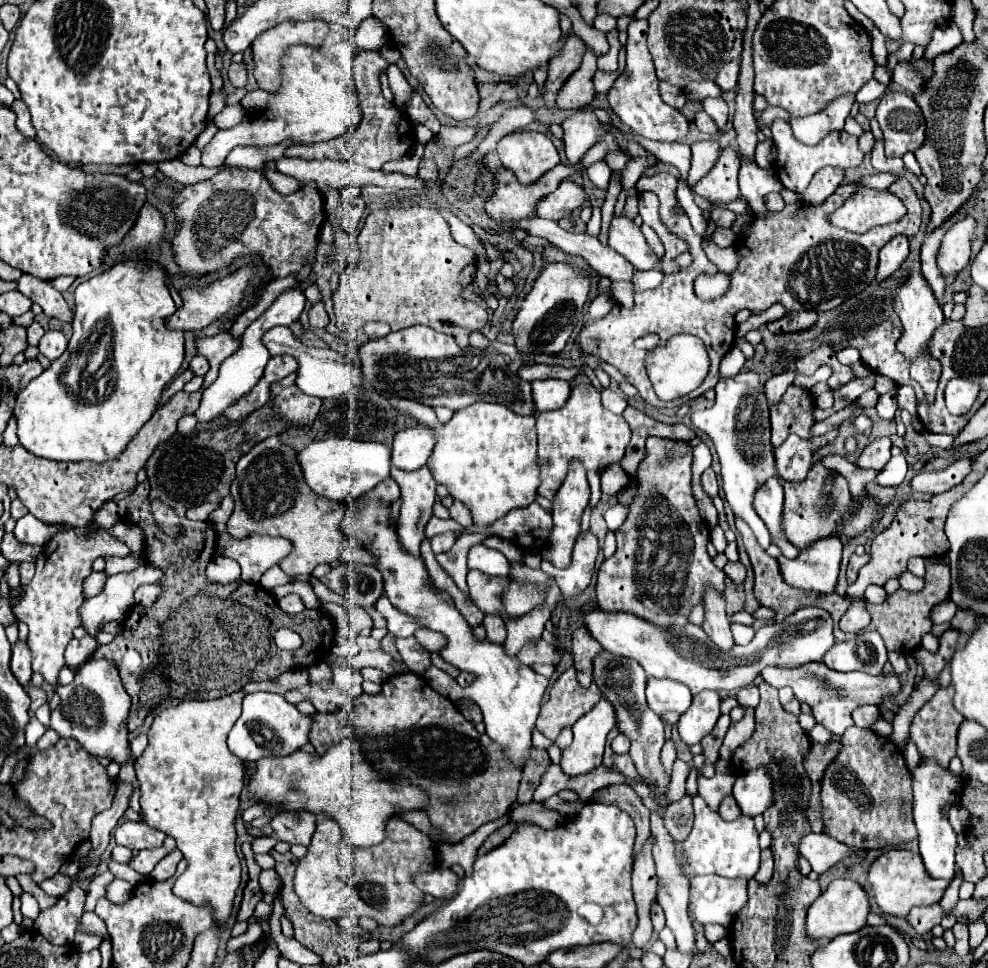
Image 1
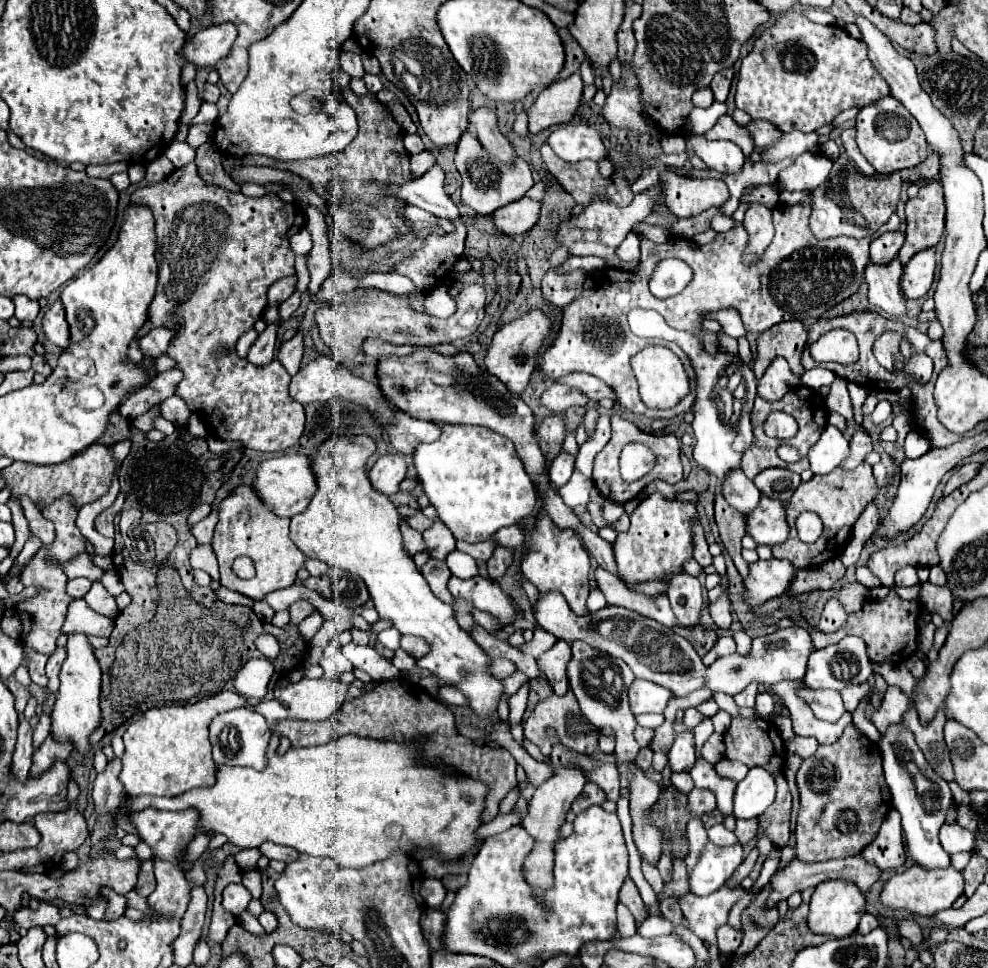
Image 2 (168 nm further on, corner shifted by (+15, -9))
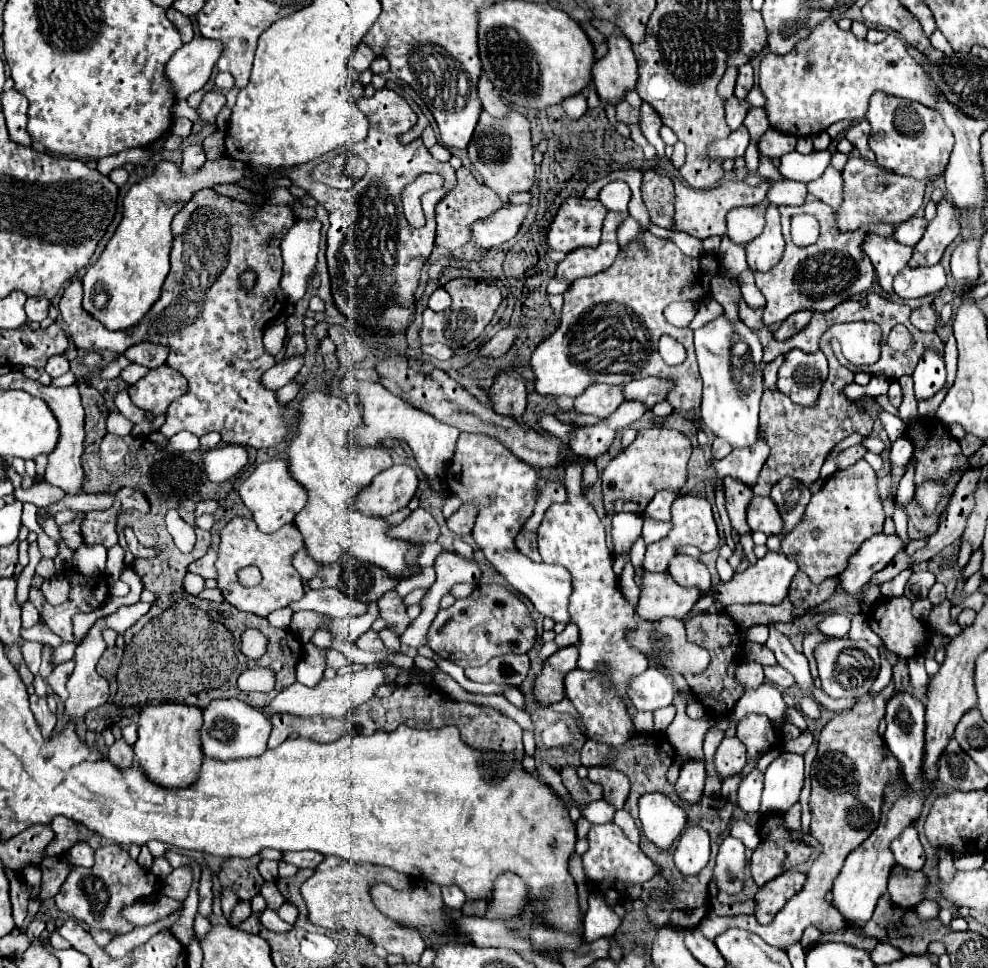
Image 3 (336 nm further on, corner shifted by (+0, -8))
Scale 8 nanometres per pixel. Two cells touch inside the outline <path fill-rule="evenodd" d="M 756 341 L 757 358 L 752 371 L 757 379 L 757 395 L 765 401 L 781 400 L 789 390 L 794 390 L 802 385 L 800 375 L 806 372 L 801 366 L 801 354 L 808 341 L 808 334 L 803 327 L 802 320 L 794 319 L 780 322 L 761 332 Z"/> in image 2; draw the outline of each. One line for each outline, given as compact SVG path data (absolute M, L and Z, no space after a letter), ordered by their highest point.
M794 319L780 322L761 332L756 341L757 358L753 364L757 381L769 365L773 363L774 358L783 357L796 375L802 375L806 370L801 366L801 354L808 341L808 334L803 327L802 320Z
M785 358L773 359L763 377L756 385L757 395L765 401L773 402L781 400L789 390L794 390L802 385L800 375L792 372L790 365Z

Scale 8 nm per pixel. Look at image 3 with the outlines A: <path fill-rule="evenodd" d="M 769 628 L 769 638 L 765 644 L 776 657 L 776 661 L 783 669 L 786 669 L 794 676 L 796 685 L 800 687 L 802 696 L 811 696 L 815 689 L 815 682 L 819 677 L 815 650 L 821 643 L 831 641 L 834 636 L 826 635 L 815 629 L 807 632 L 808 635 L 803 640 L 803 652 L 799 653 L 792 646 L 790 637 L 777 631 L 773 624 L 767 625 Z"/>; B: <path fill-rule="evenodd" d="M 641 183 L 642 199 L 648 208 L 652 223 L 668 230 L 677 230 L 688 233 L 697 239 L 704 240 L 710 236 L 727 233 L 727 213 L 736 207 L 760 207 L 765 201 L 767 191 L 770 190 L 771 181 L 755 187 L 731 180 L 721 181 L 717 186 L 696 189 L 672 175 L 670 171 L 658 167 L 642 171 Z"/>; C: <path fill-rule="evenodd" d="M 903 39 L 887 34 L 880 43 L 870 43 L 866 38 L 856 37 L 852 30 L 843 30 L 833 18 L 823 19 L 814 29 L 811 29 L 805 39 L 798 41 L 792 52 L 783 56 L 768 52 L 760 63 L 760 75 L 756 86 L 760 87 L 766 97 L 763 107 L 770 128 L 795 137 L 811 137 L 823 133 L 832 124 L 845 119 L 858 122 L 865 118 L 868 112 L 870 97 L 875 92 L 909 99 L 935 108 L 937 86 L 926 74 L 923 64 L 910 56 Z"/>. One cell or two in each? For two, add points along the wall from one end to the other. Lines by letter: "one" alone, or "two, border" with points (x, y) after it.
A: two, border (803, 652), (802, 654), (808, 661), (808, 668), (813, 680)
B: two, border (654, 170), (667, 176), (673, 185), (675, 229)
C: one

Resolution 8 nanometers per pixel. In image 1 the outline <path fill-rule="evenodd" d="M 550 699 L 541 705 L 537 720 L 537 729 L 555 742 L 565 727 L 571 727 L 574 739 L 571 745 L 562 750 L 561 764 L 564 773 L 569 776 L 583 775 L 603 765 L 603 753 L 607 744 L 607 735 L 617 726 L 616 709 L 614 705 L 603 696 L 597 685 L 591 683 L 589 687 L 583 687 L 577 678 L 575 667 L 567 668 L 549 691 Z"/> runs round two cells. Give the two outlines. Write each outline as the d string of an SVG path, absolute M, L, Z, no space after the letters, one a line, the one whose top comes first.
M575 667L562 672L549 693L550 699L541 705L536 727L553 742L565 727L574 726L580 717L590 712L603 696L594 683L589 687L580 685Z
M602 696L600 702L571 727L574 739L567 749L562 750L559 767L566 775L575 776L603 765L607 735L616 726L616 709L606 696Z

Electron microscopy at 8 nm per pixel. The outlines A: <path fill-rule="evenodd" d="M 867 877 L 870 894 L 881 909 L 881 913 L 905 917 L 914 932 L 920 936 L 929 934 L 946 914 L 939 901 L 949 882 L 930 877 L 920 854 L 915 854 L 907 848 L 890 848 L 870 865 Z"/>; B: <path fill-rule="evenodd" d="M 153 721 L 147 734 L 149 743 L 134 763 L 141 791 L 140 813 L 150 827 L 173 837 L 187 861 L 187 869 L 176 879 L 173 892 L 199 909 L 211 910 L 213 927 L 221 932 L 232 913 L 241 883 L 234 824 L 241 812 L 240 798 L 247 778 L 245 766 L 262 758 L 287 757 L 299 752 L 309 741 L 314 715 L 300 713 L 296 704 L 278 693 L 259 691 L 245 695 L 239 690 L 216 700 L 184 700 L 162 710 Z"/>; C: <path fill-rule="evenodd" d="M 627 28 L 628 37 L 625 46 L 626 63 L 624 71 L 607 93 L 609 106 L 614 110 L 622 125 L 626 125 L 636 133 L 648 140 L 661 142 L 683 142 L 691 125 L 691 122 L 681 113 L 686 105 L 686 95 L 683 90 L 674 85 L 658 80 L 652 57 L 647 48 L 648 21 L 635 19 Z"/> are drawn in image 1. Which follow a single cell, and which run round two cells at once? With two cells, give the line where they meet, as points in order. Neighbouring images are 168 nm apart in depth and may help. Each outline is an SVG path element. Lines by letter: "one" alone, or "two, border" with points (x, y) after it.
A: two, border (938, 903), (917, 905), (906, 917)
B: two, border (245, 695), (241, 700), (240, 713), (226, 738), (229, 750), (239, 756), (245, 764)
C: two, border (659, 80), (657, 88), (661, 98), (680, 111)

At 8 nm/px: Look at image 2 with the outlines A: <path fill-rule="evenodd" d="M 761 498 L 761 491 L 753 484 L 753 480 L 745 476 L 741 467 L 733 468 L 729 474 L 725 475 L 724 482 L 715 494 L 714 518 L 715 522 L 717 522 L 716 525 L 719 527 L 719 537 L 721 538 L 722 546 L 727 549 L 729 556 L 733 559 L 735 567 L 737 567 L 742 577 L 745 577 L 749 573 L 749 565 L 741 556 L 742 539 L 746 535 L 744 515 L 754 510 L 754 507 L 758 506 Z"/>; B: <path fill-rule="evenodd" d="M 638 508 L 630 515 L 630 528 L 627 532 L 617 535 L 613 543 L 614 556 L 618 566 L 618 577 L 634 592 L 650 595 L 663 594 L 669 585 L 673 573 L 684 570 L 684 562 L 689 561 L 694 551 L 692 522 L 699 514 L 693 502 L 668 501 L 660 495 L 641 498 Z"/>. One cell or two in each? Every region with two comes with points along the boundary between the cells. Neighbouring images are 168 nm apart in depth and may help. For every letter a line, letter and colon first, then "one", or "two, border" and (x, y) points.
A: two, border (718, 490), (726, 501), (743, 515)
B: one

